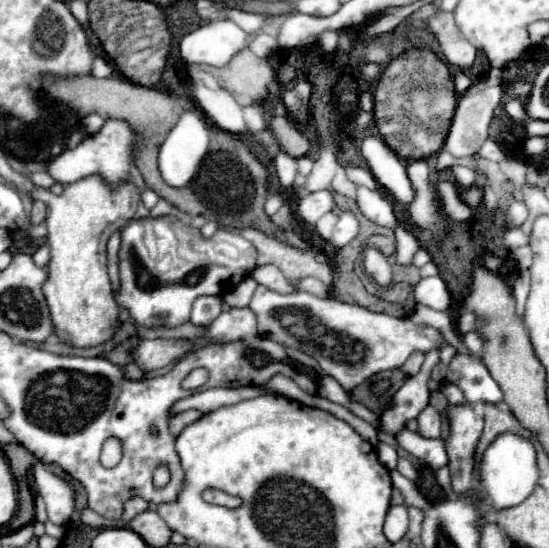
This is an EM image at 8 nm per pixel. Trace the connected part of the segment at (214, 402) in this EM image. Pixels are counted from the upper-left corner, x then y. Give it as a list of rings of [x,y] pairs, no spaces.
[[[254,385],[237,387],[237,389],[207,389],[207,391],[195,393],[189,399],[179,401],[173,407],[173,413],[181,413],[181,411],[187,411],[187,409],[199,409],[201,413],[209,413],[209,411],[215,411],[219,407],[257,397],[259,393],[273,393],[273,391]]]

